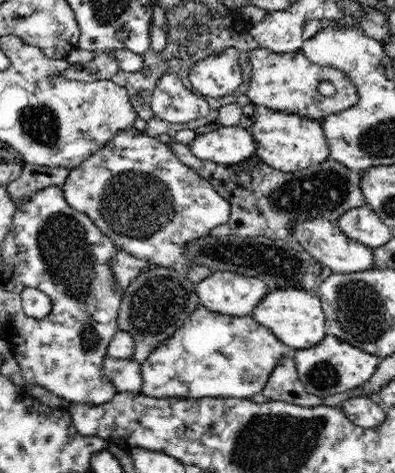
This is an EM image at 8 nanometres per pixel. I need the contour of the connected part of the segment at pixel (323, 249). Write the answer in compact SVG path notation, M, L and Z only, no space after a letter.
M317 218L305 223L297 223L293 227L293 235L305 251L309 252L317 261L330 267L335 274L363 273L365 270L377 269L375 253L354 239L347 237L336 222L325 218Z

